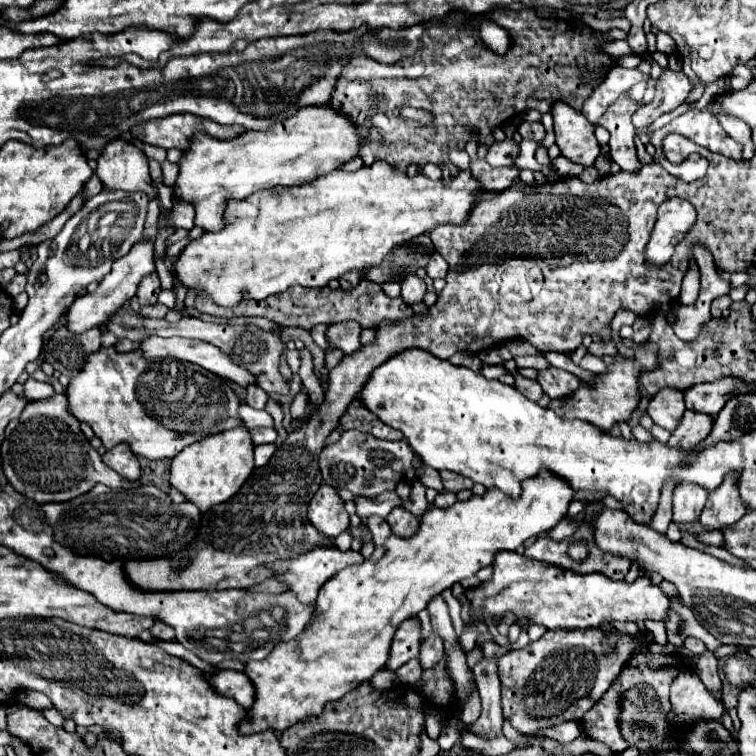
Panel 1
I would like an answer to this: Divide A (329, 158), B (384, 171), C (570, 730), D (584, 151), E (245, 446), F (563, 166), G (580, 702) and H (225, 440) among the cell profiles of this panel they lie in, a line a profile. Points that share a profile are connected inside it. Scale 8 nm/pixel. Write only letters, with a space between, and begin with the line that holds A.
A
B
C
D
E H
F
G

